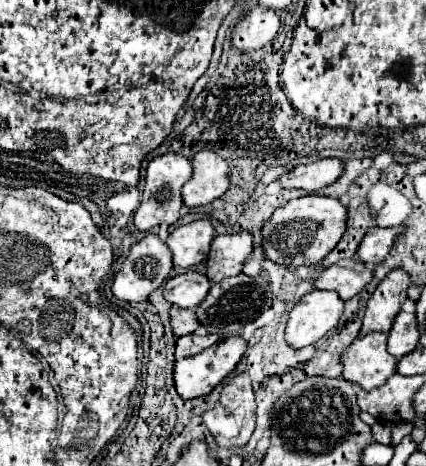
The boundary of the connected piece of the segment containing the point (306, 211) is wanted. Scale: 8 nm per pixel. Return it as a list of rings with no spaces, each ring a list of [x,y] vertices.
[[[306,195],[278,207],[262,227],[262,247],[266,257],[280,265],[316,265],[342,239],[346,231],[348,209],[338,199],[326,195]]]

